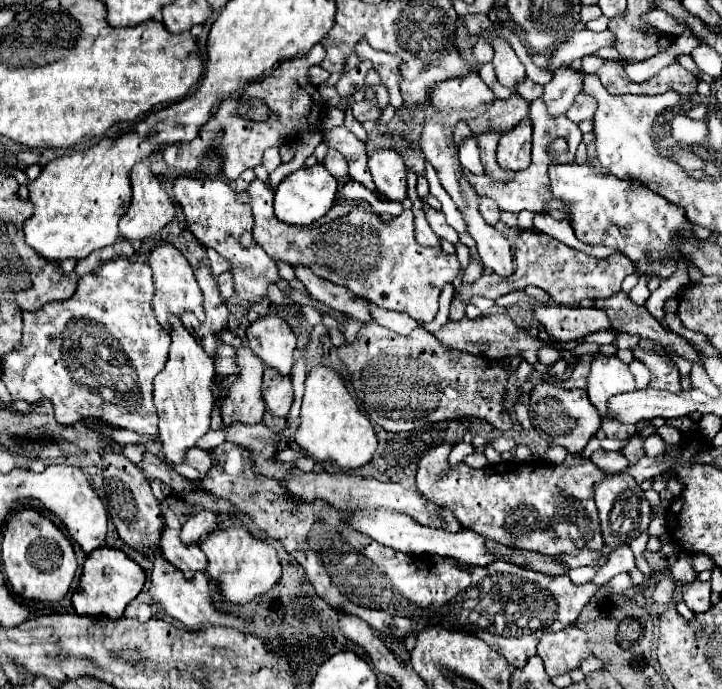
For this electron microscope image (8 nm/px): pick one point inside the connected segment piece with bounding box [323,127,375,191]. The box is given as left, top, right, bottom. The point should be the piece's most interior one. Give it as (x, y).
(344, 141)

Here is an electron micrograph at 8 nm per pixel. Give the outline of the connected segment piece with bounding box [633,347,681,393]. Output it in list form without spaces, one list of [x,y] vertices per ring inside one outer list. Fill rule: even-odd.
[[[635,347],[633,355],[635,355],[635,359],[639,359],[651,371],[651,381],[649,381],[651,389],[673,391],[673,393],[681,391],[679,369],[671,359],[659,355],[657,351],[647,351],[647,349],[641,349],[641,347]]]

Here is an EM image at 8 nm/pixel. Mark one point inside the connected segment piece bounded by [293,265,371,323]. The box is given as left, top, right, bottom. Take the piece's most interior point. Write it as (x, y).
(339, 298)

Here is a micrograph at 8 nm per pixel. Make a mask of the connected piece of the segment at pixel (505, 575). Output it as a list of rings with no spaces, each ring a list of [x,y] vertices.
[[[221,443],[219,447],[211,449],[211,459],[215,459],[211,471],[207,471],[203,479],[199,479],[199,487],[205,493],[231,501],[235,507],[239,507],[243,515],[251,517],[251,521],[269,539],[281,541],[285,551],[305,569],[307,579],[315,587],[317,595],[323,597],[331,607],[343,607],[343,611],[361,617],[373,629],[391,633],[395,637],[403,637],[407,631],[419,631],[425,625],[443,623],[449,629],[481,635],[481,639],[485,639],[485,643],[491,645],[493,651],[503,655],[513,667],[521,667],[527,663],[531,655],[537,653],[535,647],[545,633],[561,631],[573,625],[579,613],[583,611],[583,607],[595,595],[595,591],[603,587],[591,581],[583,585],[573,585],[567,575],[549,577],[537,571],[521,569],[507,561],[495,561],[487,567],[469,567],[463,571],[457,567],[455,559],[443,559],[441,563],[433,563],[429,559],[425,561],[423,557],[399,553],[393,547],[381,547],[381,543],[375,543],[367,535],[349,531],[341,519],[343,515],[351,515],[353,511],[337,511],[323,501],[301,503],[301,501],[287,499],[285,489],[275,479],[253,473],[245,449],[233,443]]]

